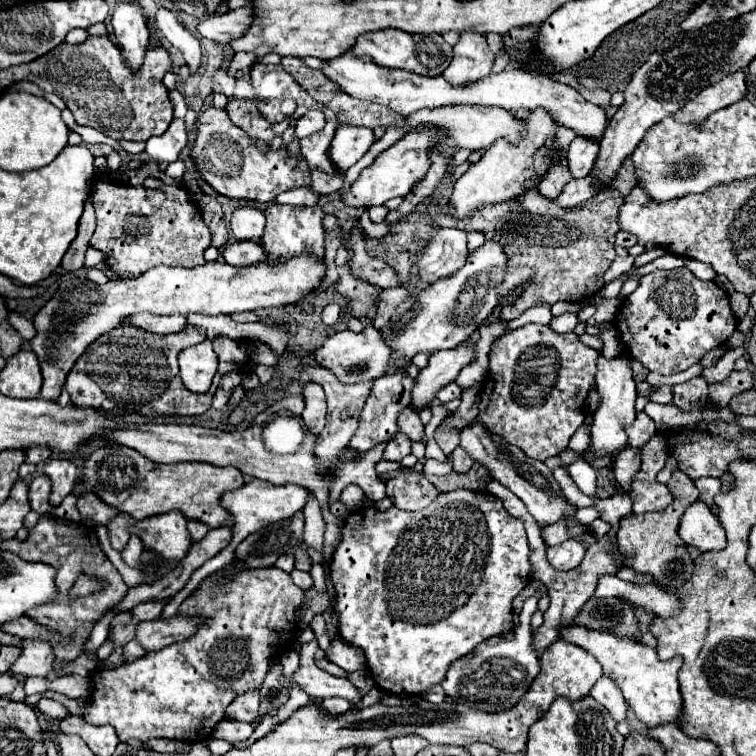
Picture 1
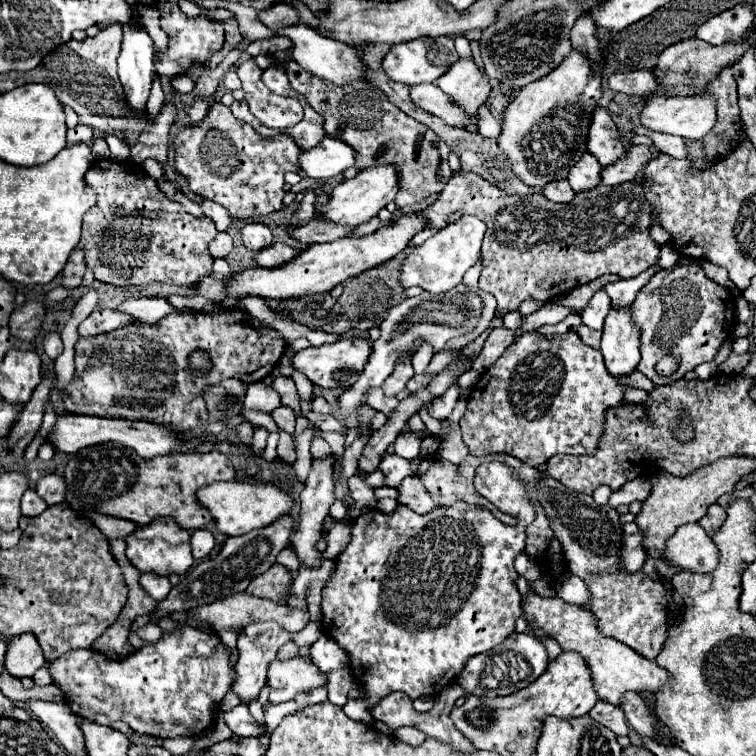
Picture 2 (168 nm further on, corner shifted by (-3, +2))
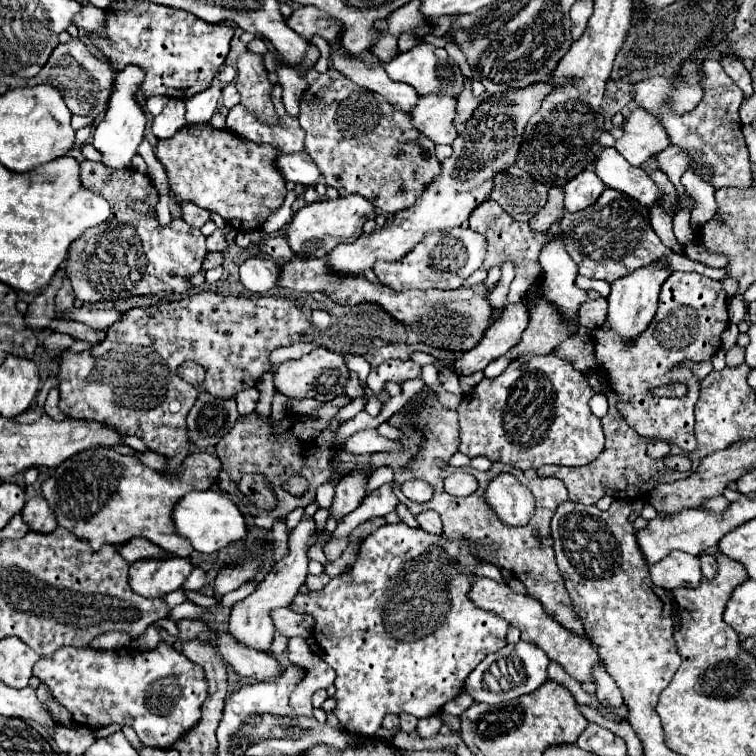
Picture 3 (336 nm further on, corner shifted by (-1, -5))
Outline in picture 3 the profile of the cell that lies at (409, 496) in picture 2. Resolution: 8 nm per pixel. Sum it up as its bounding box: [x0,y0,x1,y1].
[415,511,441,533]

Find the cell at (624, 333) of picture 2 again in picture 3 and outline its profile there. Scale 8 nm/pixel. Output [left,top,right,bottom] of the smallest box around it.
[605,263,671,345]

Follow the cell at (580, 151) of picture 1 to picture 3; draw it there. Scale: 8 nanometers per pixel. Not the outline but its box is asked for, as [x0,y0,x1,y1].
[563,169,605,213]

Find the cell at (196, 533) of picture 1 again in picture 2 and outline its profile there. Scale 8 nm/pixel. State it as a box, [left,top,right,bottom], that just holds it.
[191,530,215,562]

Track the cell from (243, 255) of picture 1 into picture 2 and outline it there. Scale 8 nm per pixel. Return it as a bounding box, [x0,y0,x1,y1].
[257,242,299,268]

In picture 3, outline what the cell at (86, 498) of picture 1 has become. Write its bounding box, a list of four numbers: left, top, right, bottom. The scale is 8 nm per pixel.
[117,537,161,563]

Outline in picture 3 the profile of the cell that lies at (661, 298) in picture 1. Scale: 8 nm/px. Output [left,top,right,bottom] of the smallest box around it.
[593,271,727,453]

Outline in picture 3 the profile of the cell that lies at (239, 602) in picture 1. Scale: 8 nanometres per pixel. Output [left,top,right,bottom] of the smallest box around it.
[33,639,209,749]

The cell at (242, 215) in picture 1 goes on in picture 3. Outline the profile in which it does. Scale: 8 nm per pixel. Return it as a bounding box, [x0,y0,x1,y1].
[239,253,279,293]

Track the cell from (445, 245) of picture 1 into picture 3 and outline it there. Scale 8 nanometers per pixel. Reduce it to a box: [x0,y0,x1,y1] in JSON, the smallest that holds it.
[373,227,485,291]

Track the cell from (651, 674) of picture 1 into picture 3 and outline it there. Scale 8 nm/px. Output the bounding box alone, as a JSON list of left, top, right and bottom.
[469,577,601,683]

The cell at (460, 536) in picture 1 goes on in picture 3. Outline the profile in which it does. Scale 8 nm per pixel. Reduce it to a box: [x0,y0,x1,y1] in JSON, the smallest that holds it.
[291,521,509,737]

